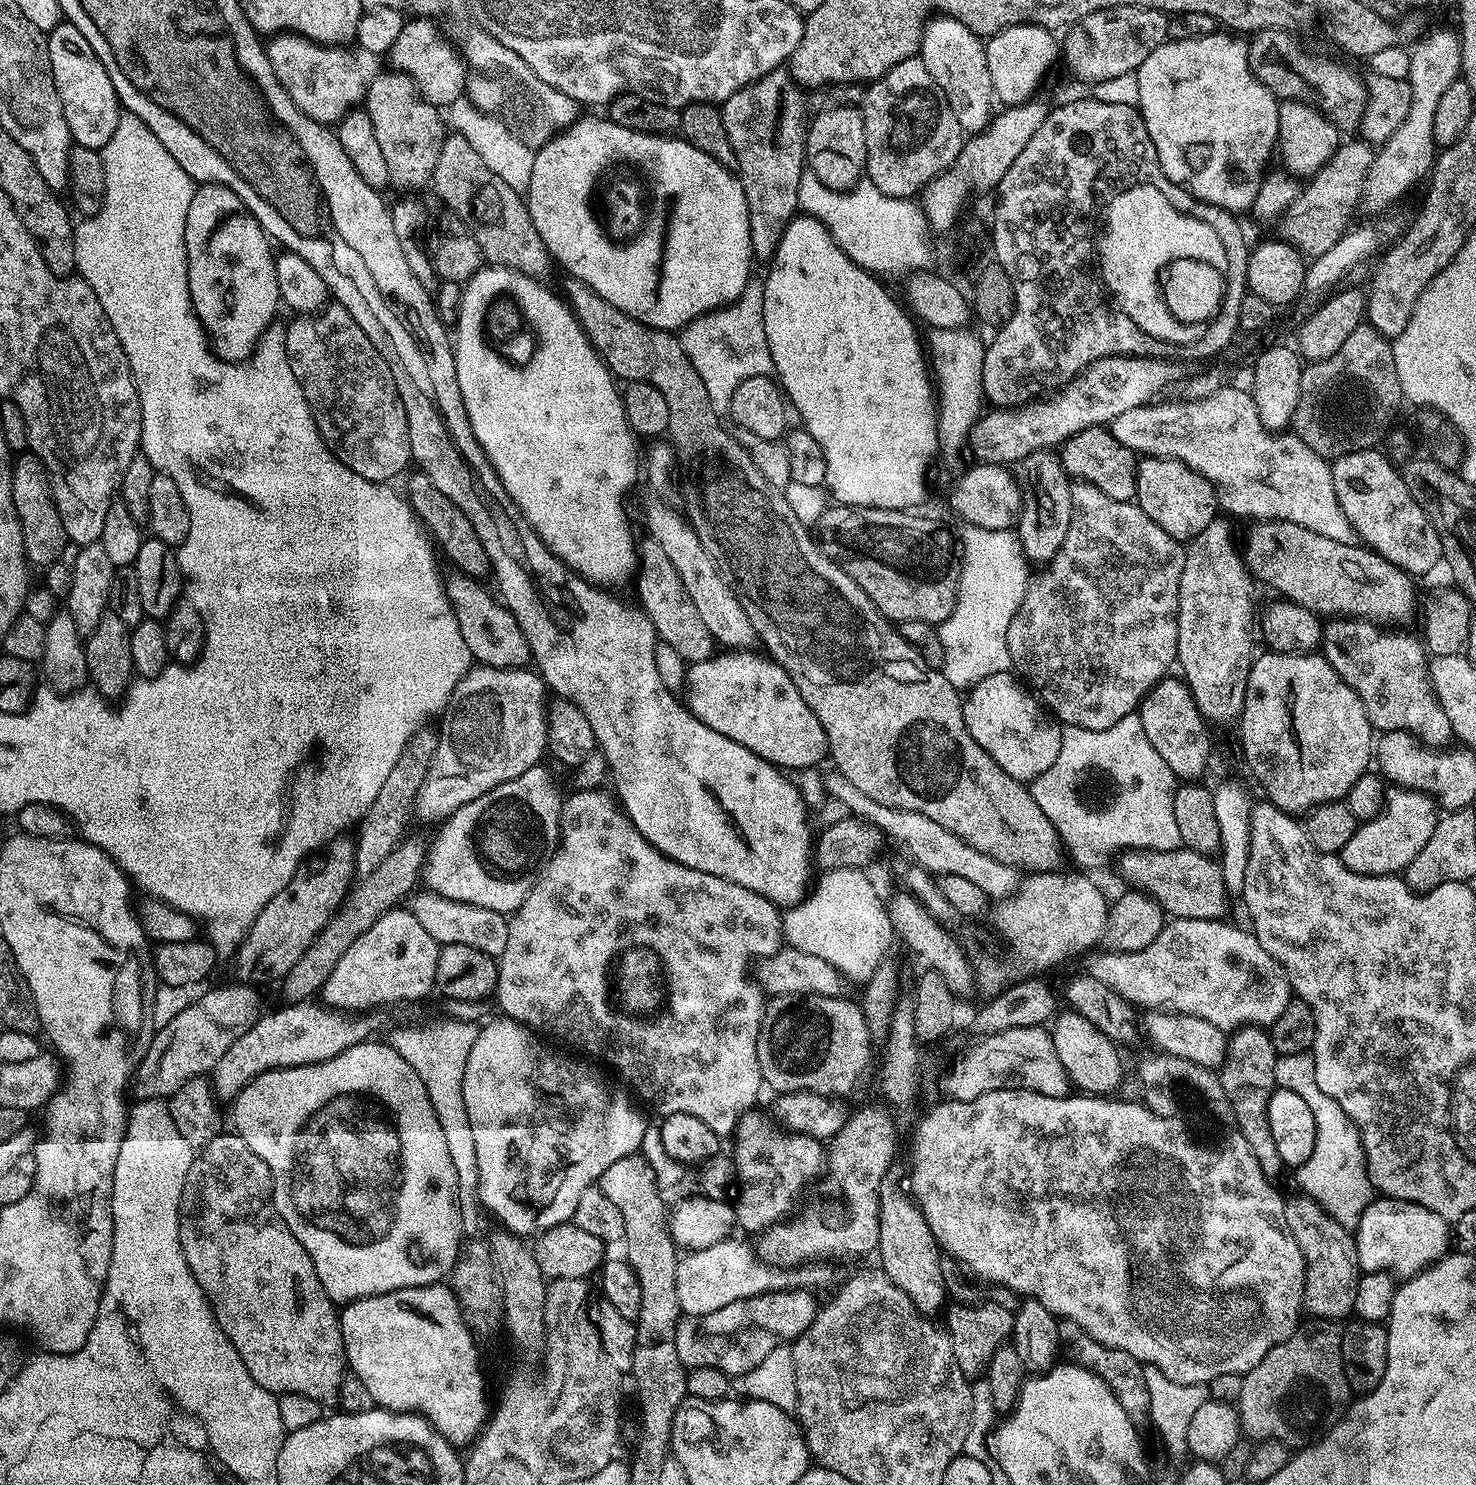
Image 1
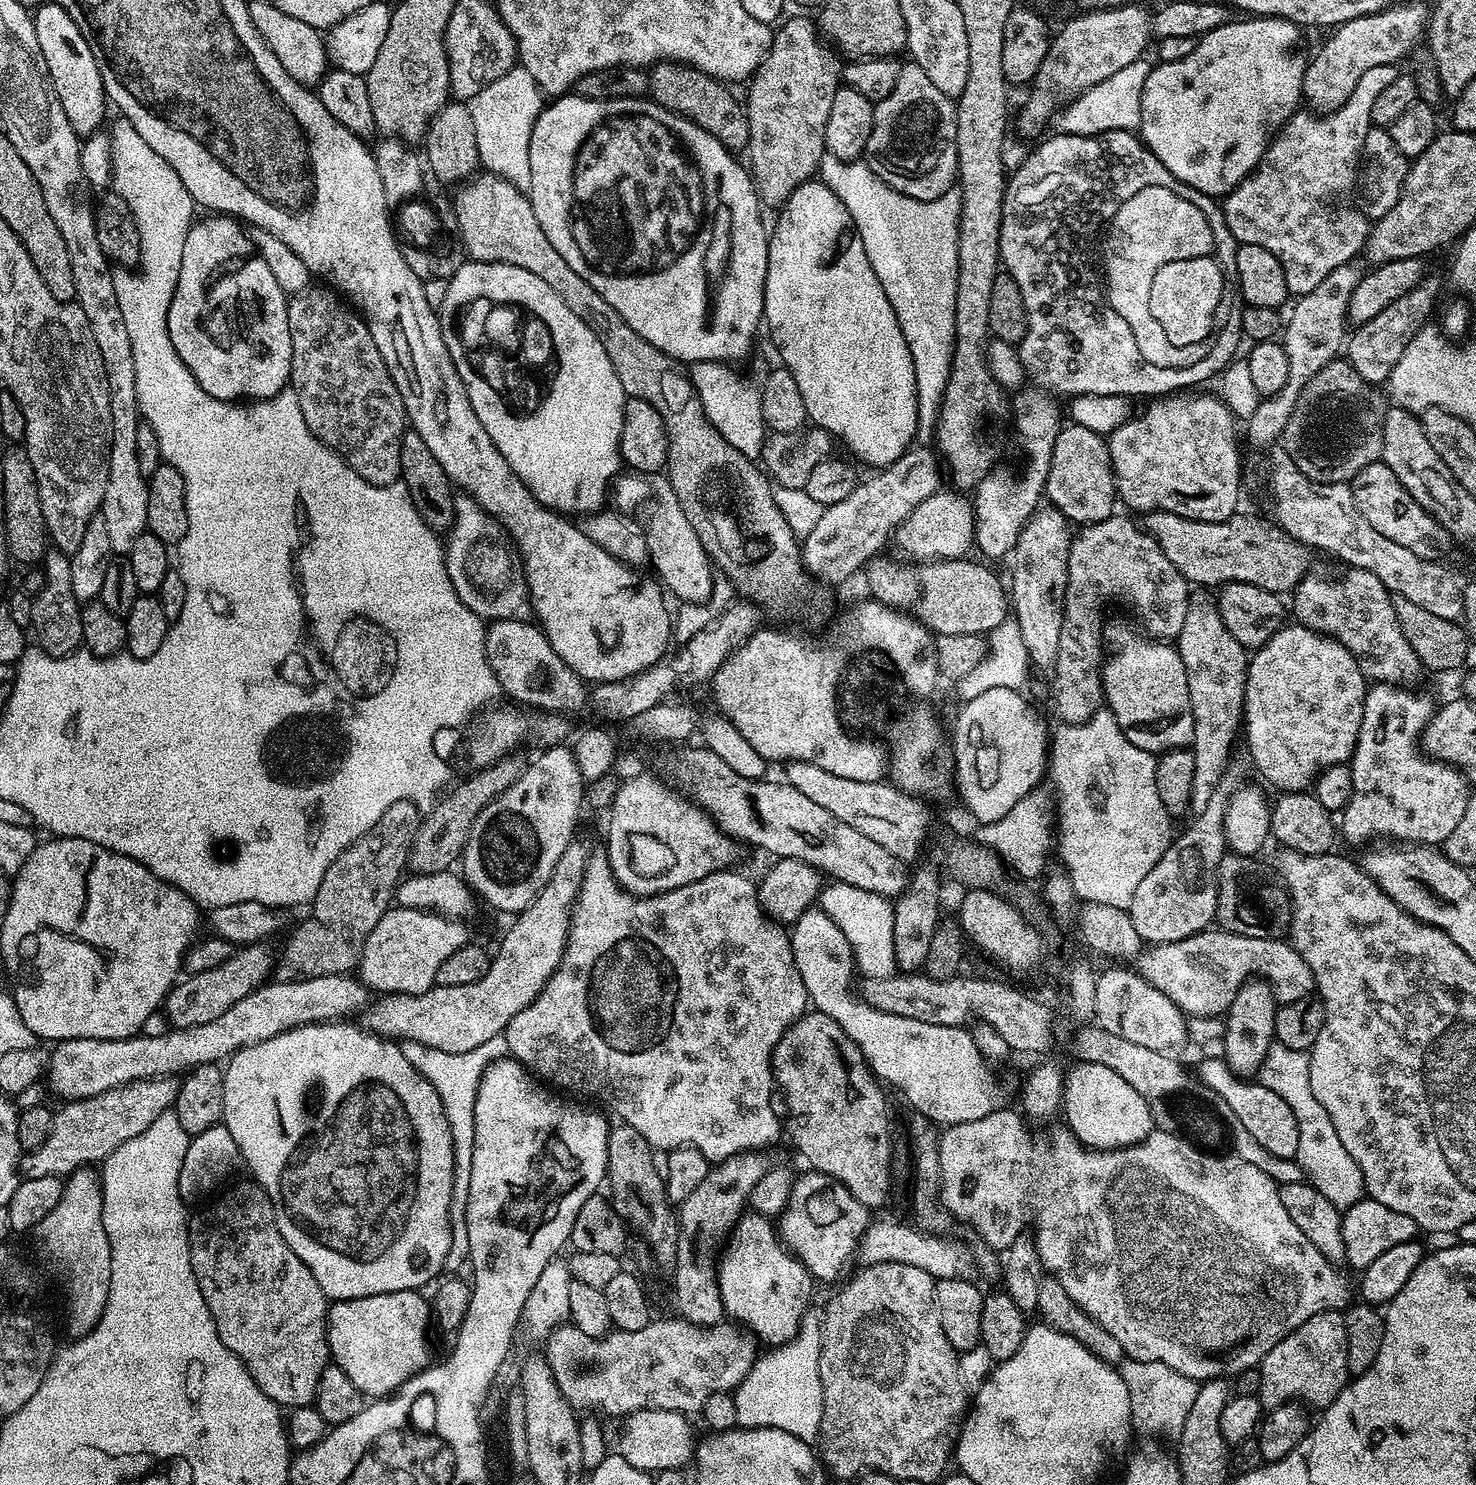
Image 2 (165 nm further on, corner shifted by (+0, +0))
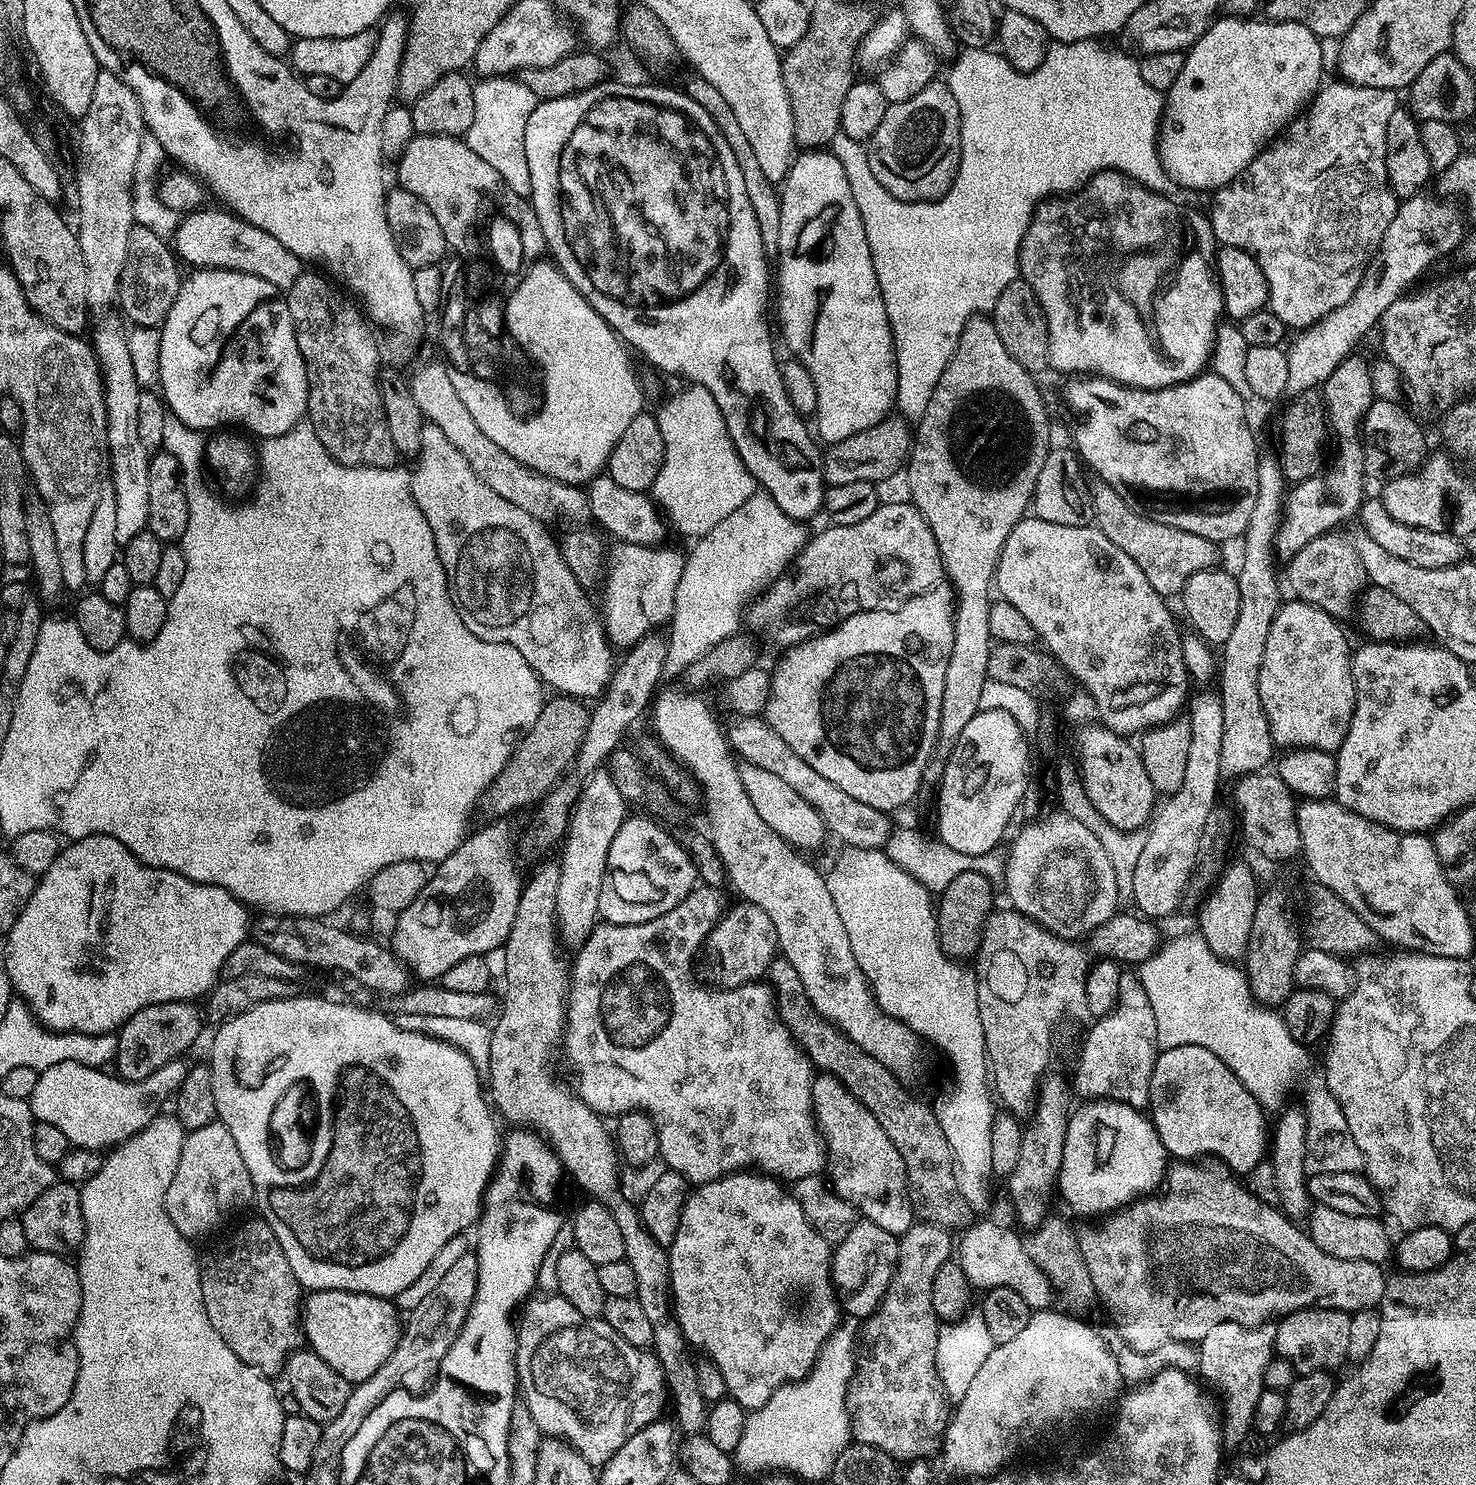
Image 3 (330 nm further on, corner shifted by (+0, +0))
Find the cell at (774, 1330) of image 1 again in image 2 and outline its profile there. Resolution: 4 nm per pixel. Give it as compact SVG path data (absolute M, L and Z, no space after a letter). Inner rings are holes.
M656 1318L642 1330L612 1330L607 1336L597 1337L584 1334L571 1322L561 1323L552 1330L548 1336L548 1345L542 1348L542 1352L548 1358L548 1365L562 1394L577 1410L597 1408L598 1411L617 1418L647 1408L685 1414L699 1413L710 1394L735 1390L758 1359L757 1341L751 1332L735 1322L701 1326L679 1318Z

